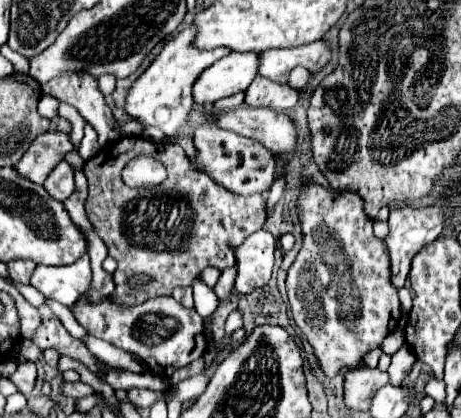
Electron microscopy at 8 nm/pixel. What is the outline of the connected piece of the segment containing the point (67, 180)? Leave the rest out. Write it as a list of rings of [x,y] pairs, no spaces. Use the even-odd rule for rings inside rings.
[[[67,161],[59,163],[51,175],[47,177],[47,181],[43,183],[43,187],[47,189],[47,193],[53,197],[53,199],[67,199],[73,191],[75,191],[75,181],[73,181],[73,175],[75,171],[71,169],[71,165]]]

